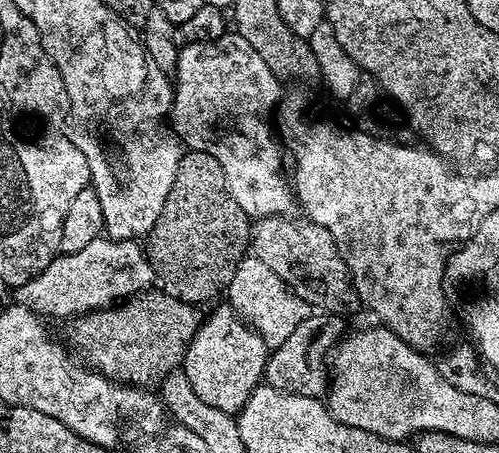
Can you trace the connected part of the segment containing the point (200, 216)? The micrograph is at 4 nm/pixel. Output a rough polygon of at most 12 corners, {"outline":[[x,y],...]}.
{"outline":[[186,150],[145,235],[161,289],[233,283],[251,215],[216,156]]}

